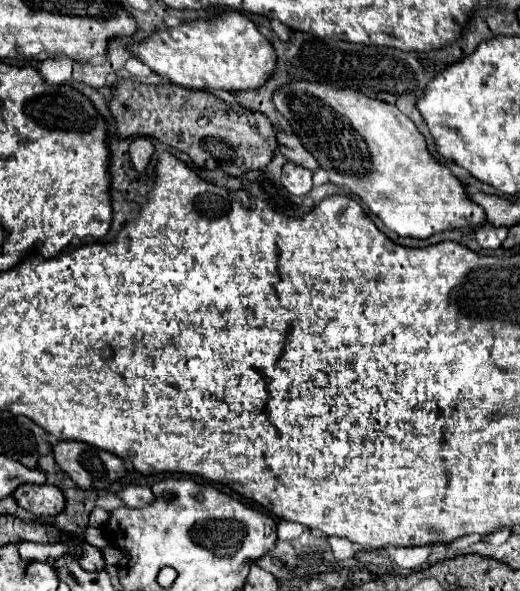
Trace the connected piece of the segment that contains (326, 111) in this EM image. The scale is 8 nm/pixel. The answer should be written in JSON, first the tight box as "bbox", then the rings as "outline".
{"bbox":[274,81,488,239],"outline":[[[294,81],[276,91],[274,105],[328,171],[330,183],[346,185],[390,231],[428,239],[446,229],[488,223],[486,211],[470,199],[464,183],[428,151],[424,135],[394,105],[358,95],[358,91],[308,81]]]}

